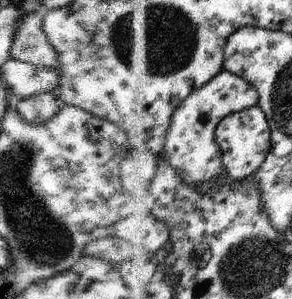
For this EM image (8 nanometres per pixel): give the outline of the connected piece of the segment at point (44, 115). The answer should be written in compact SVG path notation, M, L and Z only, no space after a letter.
M55 91L51 93L38 93L26 99L16 101L19 116L32 125L42 125L59 112L61 103L57 102Z

